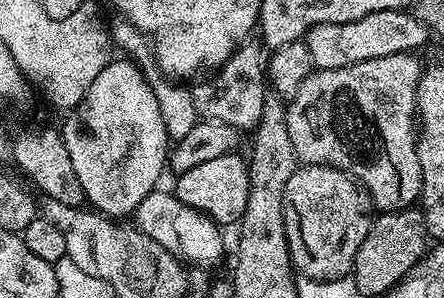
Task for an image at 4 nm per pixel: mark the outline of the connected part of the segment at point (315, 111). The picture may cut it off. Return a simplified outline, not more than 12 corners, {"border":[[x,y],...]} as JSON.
{"border":[[412,52],[316,70],[287,105],[298,162],[416,206]]}

